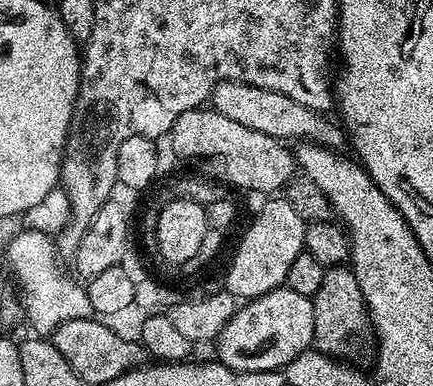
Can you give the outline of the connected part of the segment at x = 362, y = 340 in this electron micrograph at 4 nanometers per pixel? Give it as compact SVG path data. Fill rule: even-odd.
M344 264L327 267L319 290L314 297L311 297L311 301L314 310L313 343L317 351L346 362L358 362L356 360L371 353L374 342L372 324L368 308L365 306L365 299L362 298L358 280L351 267Z

